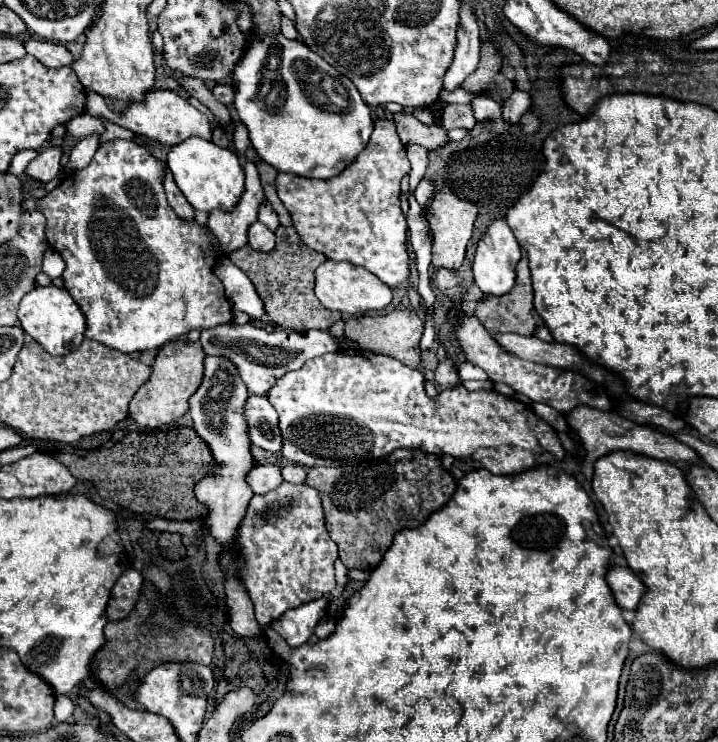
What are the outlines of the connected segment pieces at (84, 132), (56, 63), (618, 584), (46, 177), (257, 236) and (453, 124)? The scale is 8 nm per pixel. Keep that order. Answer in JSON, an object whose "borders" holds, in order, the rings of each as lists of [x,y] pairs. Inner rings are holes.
{"borders":[[[[82,114],[80,118],[76,118],[76,120],[70,120],[68,124],[66,124],[66,132],[70,134],[70,136],[76,136],[76,138],[82,138],[82,136],[88,136],[88,134],[102,134],[104,132],[104,126],[102,126],[102,122],[98,120],[98,118],[94,118],[94,116],[90,116],[90,114]]],[[[26,40],[24,48],[28,54],[32,54],[38,62],[42,62],[48,68],[60,68],[68,66],[72,62],[72,54],[58,42],[48,40]]],[[[612,566],[608,572],[608,584],[614,592],[614,598],[622,610],[632,616],[642,602],[642,596],[646,594],[644,582],[630,570],[630,568],[620,568]]],[[[44,146],[40,154],[28,164],[26,176],[42,184],[54,180],[60,172],[60,158],[62,158],[60,146]]],[[[254,222],[248,228],[248,244],[258,252],[274,250],[274,232],[270,232],[262,222]]],[[[446,104],[444,114],[440,120],[440,126],[444,126],[446,130],[450,128],[464,128],[468,132],[472,132],[476,128],[476,118],[472,114],[472,108],[469,104]]]]}

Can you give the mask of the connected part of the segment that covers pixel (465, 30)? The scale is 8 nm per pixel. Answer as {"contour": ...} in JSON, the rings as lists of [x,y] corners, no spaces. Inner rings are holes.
{"contour":[[[470,4],[460,6],[460,26],[458,26],[458,46],[454,50],[454,62],[444,78],[444,90],[456,90],[464,78],[476,70],[480,60],[480,36],[476,16]]]}

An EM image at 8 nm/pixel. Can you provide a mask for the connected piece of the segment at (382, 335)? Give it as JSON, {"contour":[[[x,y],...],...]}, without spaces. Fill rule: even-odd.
{"contour":[[[396,310],[386,316],[360,316],[360,318],[348,318],[344,332],[348,338],[356,340],[360,348],[376,352],[376,354],[386,354],[410,368],[418,368],[422,360],[422,350],[420,350],[420,338],[424,332],[424,322],[416,314],[416,310]]]}

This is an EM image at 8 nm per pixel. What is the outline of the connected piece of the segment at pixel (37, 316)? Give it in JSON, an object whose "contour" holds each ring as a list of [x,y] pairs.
{"contour":[[[36,286],[28,292],[18,308],[18,320],[28,336],[32,336],[48,354],[66,356],[76,350],[84,340],[86,320],[80,312],[80,306],[72,300],[72,296],[58,286]]]}

